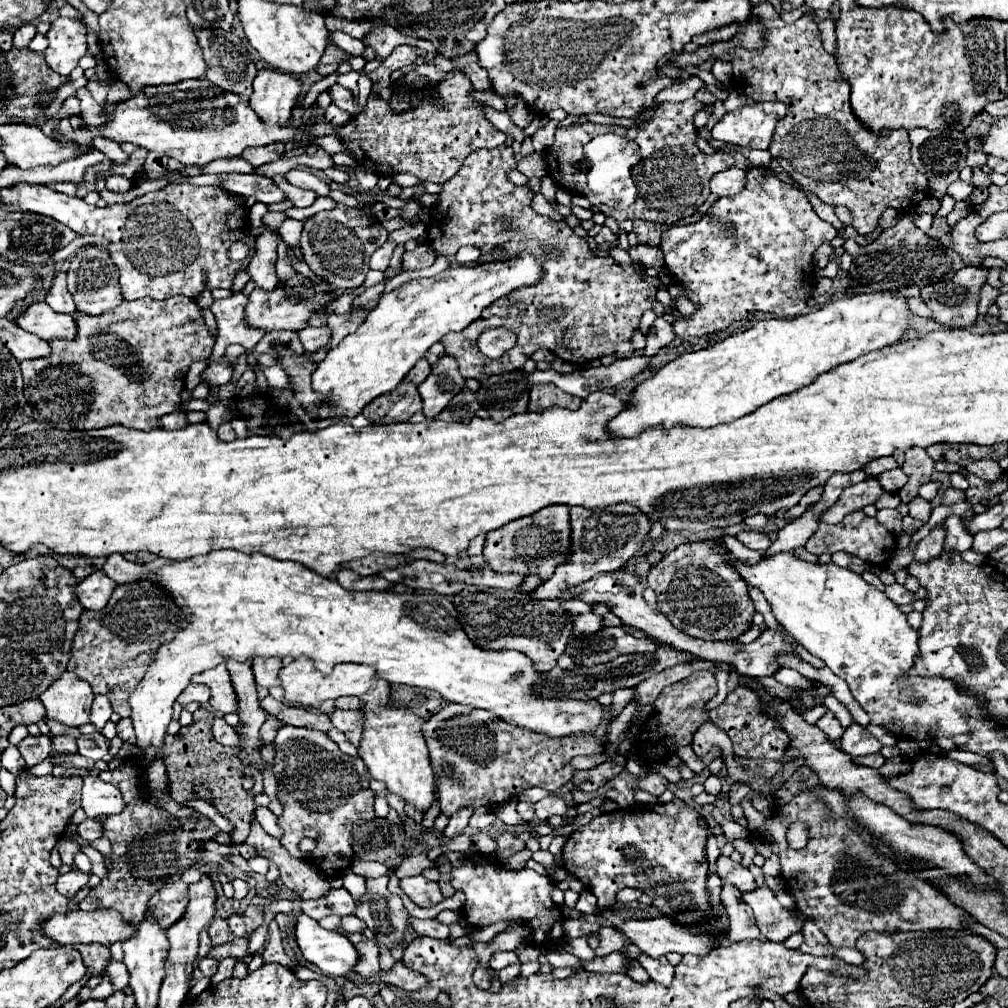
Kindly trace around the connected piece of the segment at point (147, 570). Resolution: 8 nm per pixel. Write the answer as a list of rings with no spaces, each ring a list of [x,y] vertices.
[[[112,554],[106,558],[104,564],[104,572],[116,582],[116,584],[124,584],[124,582],[134,582],[134,580],[142,580],[148,574],[156,572],[158,568],[170,564],[170,560],[166,558],[156,558],[148,564],[140,564],[140,562],[128,562],[122,554]]]

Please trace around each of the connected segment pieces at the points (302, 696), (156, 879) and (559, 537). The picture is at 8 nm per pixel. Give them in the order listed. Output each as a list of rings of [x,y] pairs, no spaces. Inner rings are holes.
[[[306,656],[296,658],[292,664],[280,670],[280,680],[284,688],[284,698],[290,704],[300,704],[302,708],[318,708],[324,700],[336,700],[340,696],[358,696],[366,702],[362,740],[358,746],[358,756],[364,760],[370,778],[386,784],[386,790],[398,794],[406,804],[414,806],[418,812],[426,812],[436,802],[434,774],[428,760],[428,748],[422,736],[422,718],[408,710],[392,710],[386,706],[390,684],[374,674],[370,666],[360,664],[336,664],[336,668],[324,676]]]
[[[126,762],[122,766],[118,766],[116,770],[110,772],[100,772],[100,778],[104,782],[116,784],[124,796],[124,810],[116,816],[108,816],[106,824],[104,824],[104,836],[112,842],[112,848],[132,848],[132,852],[128,854],[118,854],[112,852],[112,864],[116,864],[116,870],[110,870],[106,874],[106,878],[100,880],[100,884],[96,888],[90,890],[90,894],[78,904],[82,910],[96,910],[96,908],[112,908],[118,910],[124,920],[128,920],[128,924],[138,924],[144,916],[144,910],[148,906],[148,900],[152,898],[152,894],[168,882],[174,882],[180,878],[180,874],[190,868],[196,858],[200,856],[200,842],[204,840],[212,840],[212,836],[218,832],[218,828],[204,818],[202,814],[194,814],[190,820],[180,820],[180,824],[172,824],[172,818],[168,812],[164,812],[162,808],[154,806],[152,802],[148,802],[142,794],[140,794],[140,778],[142,776],[140,770],[136,770],[134,764]],[[116,858],[128,858],[128,874],[130,880],[126,880],[126,864],[124,862],[116,862]]]
[[[552,504],[552,508],[542,508],[536,516],[526,516],[500,530],[488,532],[482,556],[494,572],[520,572],[522,576],[536,574],[546,582],[552,578],[556,566],[568,562],[568,556],[572,554],[570,534],[570,508],[564,504]]]

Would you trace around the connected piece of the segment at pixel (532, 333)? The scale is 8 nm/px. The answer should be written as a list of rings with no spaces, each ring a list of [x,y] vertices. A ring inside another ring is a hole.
[[[508,146],[472,152],[456,176],[444,182],[442,190],[436,194],[438,200],[432,206],[434,220],[428,222],[426,242],[438,258],[444,256],[454,260],[454,254],[464,244],[480,248],[480,258],[484,258],[490,256],[492,240],[498,244],[498,238],[508,238],[504,242],[504,260],[514,260],[520,252],[532,252],[532,256],[544,264],[544,276],[540,278],[540,284],[518,288],[516,292],[496,300],[496,304],[486,308],[484,316],[480,316],[476,324],[464,328],[464,332],[450,332],[444,336],[442,344],[446,348],[446,356],[452,356],[458,362],[464,378],[476,378],[478,382],[494,374],[520,370],[522,364],[540,348],[546,348],[572,364],[584,364],[606,354],[614,354],[618,358],[632,356],[632,332],[638,328],[640,316],[650,308],[656,288],[638,274],[636,266],[620,266],[612,256],[594,256],[588,242],[576,236],[566,222],[554,222],[548,216],[536,214],[530,206],[534,198],[530,186],[516,186],[506,176],[514,168],[514,152]],[[508,218],[512,226],[504,232],[502,222]],[[540,244],[552,246],[558,254],[546,254]],[[486,326],[506,326],[512,330],[518,336],[518,350],[508,350],[496,360],[484,356],[476,346],[476,338],[486,330]]]

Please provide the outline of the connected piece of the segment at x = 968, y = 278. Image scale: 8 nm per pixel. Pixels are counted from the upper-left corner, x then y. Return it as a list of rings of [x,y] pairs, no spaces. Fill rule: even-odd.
[[[968,266],[968,268],[958,270],[952,280],[924,286],[920,290],[920,298],[932,310],[932,318],[938,324],[942,324],[946,328],[972,328],[978,318],[978,310],[976,310],[978,308],[978,290],[986,282],[986,276],[988,276],[988,270]]]

